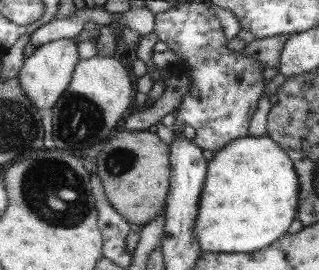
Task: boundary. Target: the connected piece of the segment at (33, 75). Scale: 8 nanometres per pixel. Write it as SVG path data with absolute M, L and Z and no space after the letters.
M62 39L39 46L32 55L23 60L22 68L19 70L17 79L24 97L40 113L51 110L67 89L71 82L71 75L75 71L75 65L79 57L77 47L72 39Z

